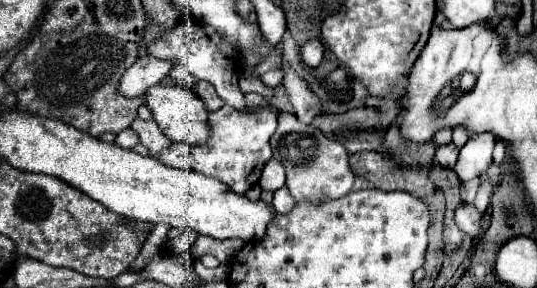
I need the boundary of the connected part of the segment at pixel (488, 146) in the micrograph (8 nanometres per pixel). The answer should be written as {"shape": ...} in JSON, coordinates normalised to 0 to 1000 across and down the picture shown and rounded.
{"shape":[[[888,462],[877,469],[866,510],[855,531],[855,559],[844,580],[858,628],[885,622],[907,594],[914,573],[914,531],[922,510],[922,476],[914,462]]]}

